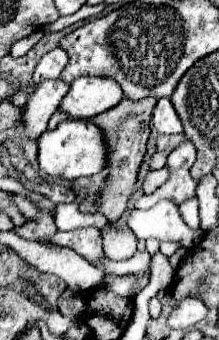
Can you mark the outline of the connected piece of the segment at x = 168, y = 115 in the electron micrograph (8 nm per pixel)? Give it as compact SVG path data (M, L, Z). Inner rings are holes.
M162 97L154 109L154 117L152 117L154 129L158 131L158 135L174 135L174 133L182 133L182 123L172 107L172 101L168 97Z

